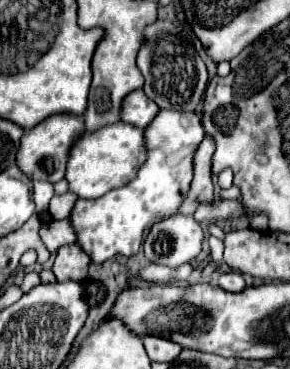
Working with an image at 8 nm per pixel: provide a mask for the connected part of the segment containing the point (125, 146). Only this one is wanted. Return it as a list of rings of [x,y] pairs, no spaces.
[[[113,123],[95,131],[83,131],[69,149],[65,179],[69,191],[81,199],[97,199],[111,189],[127,185],[135,177],[135,169],[143,163],[143,129],[127,123]]]

